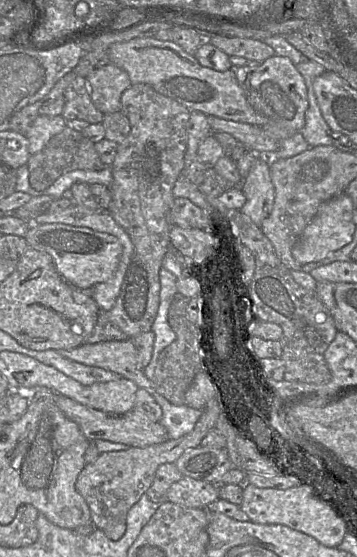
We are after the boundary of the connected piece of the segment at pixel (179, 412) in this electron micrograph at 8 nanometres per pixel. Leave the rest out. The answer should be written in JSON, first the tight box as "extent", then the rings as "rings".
{"extent":[153,391,202,439],"rings":[[[153,391],[153,396],[162,409],[159,422],[166,429],[168,439],[178,439],[194,429],[202,415],[202,410],[187,405],[174,405],[155,391]]]}

